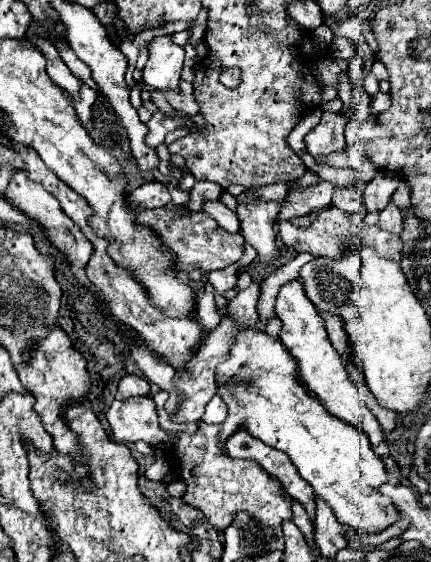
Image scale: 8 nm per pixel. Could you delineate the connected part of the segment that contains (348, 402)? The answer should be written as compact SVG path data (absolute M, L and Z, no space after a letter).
M293 280L293 282L287 282L287 284L281 286L281 290L277 294L275 310L277 310L277 314L283 322L283 328L281 328L281 334L279 334L281 342L291 352L291 356L297 360L301 380L309 386L309 390L313 390L319 396L321 404L335 418L355 426L359 432L363 432L371 440L373 446L381 444L383 442L383 430L381 430L377 418L371 414L371 410L367 410L367 406L363 404L357 386L349 378L349 370L345 368L339 352L333 348L333 344L327 338L325 320L319 316L315 306L307 300L301 282Z

